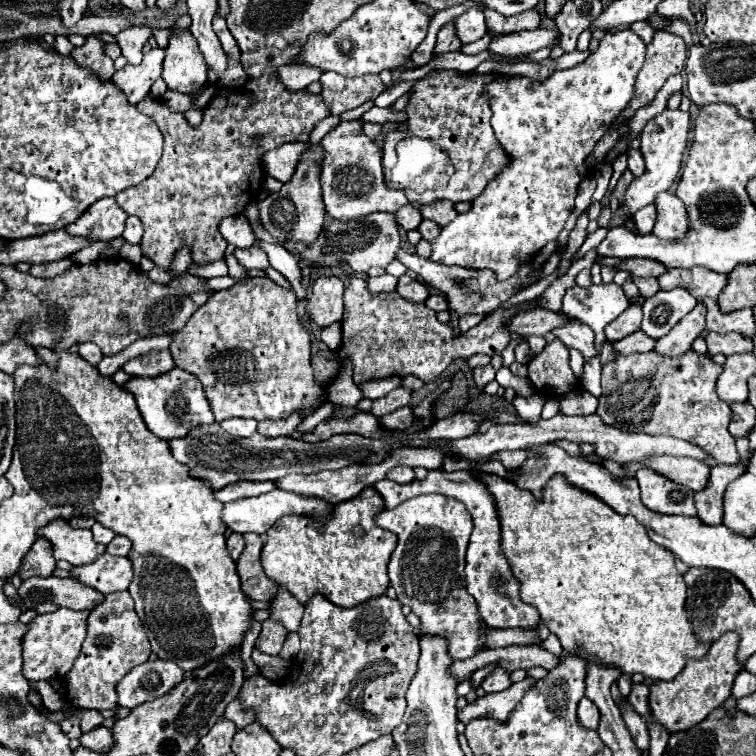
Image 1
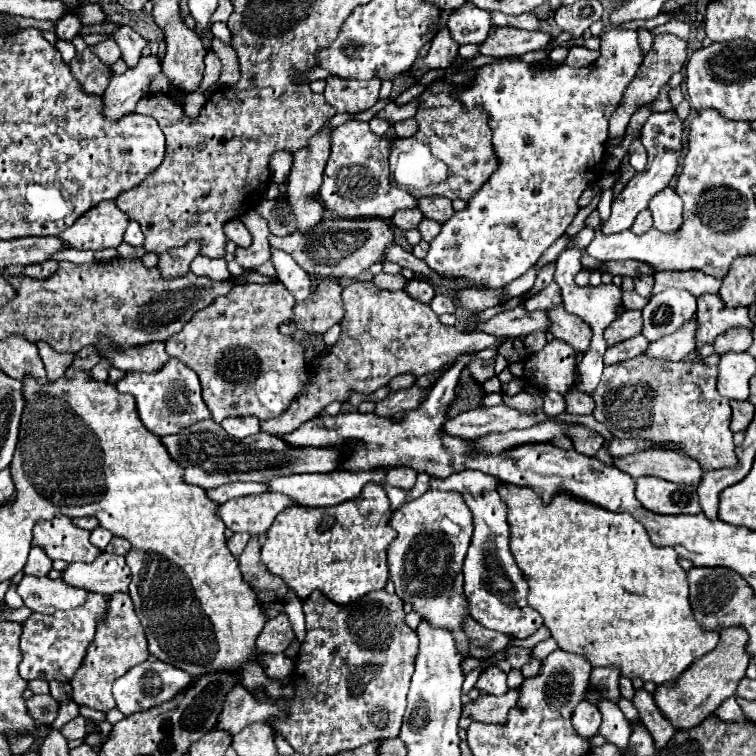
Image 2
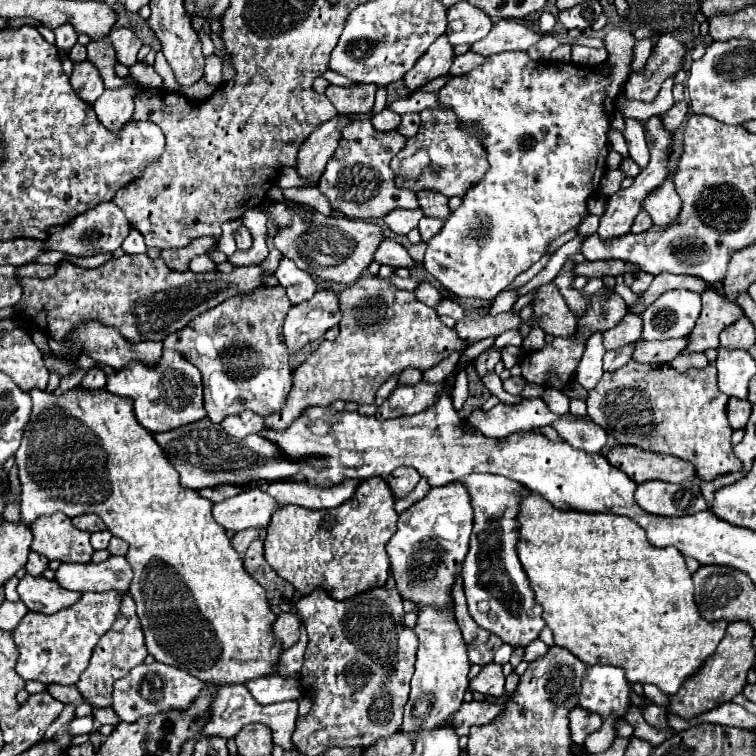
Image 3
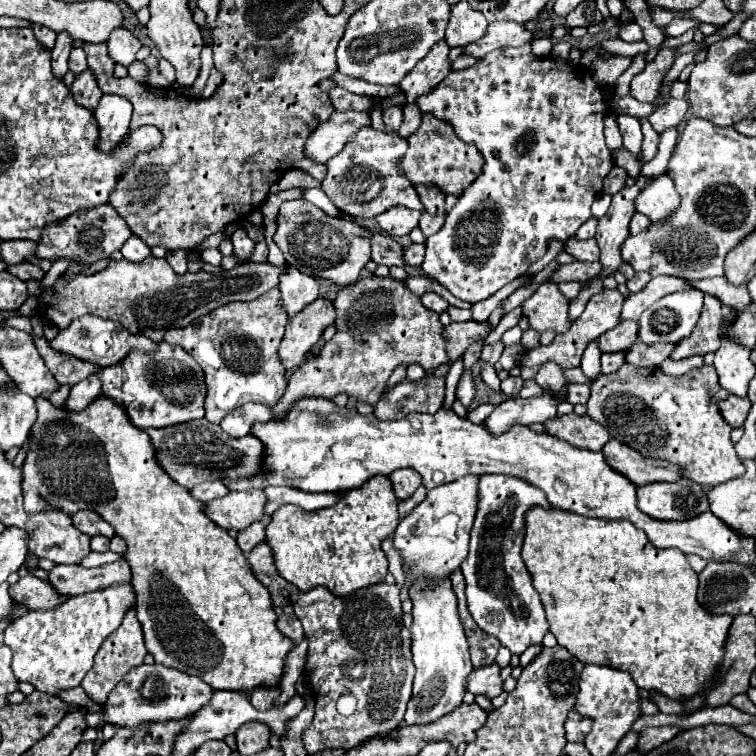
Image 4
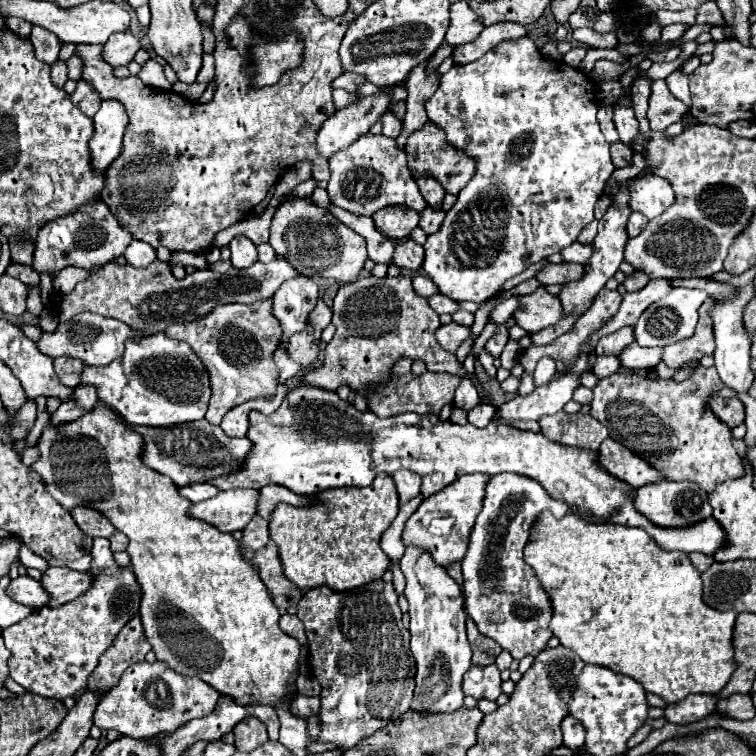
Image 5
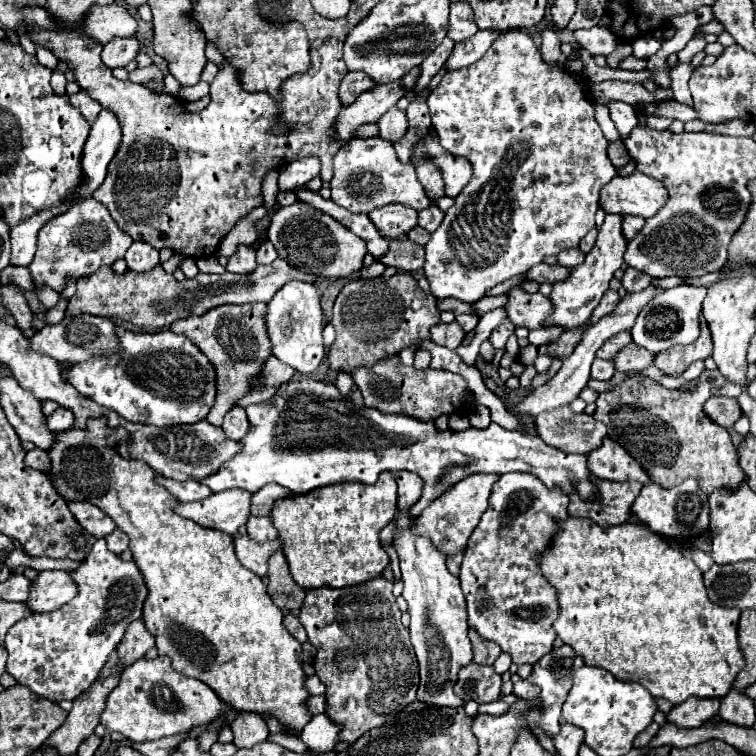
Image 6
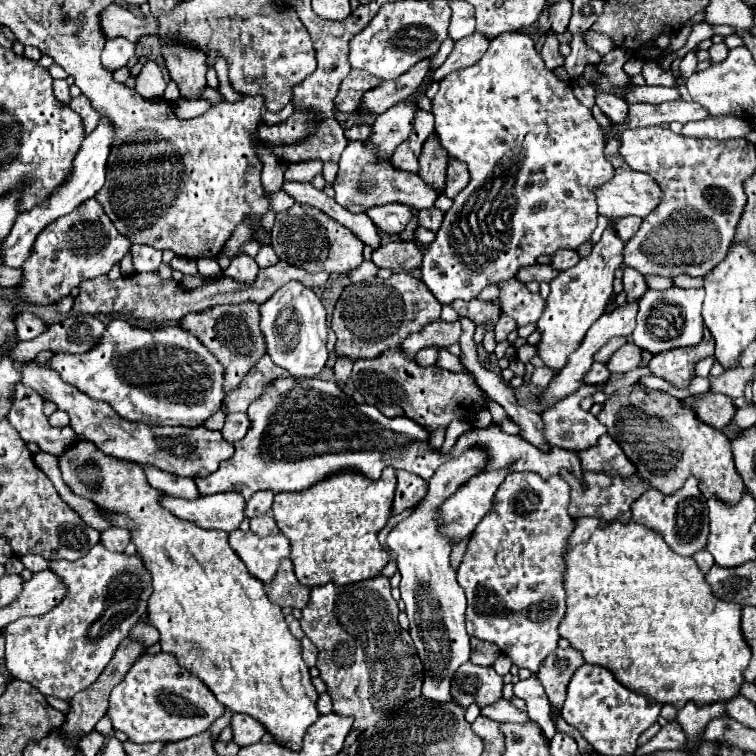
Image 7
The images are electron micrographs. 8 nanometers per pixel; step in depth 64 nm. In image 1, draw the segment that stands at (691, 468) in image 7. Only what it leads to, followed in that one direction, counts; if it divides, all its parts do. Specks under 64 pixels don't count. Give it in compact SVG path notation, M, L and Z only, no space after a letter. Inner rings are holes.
M656 352L618 356L614 364L602 370L602 396L596 414L604 424L624 428L628 432L644 432L652 436L674 436L688 440L708 452L716 464L736 464L740 460L734 436L728 432L730 406L716 394L716 380L722 372L710 356L688 352L680 358L660 356Z

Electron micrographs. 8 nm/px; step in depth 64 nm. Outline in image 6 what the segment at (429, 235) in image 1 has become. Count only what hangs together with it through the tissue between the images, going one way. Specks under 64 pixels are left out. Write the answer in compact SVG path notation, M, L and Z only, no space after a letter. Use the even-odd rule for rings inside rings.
M430 204L426 210L418 212L418 226L422 226L432 234L442 224L442 218L444 218L444 212L436 204Z

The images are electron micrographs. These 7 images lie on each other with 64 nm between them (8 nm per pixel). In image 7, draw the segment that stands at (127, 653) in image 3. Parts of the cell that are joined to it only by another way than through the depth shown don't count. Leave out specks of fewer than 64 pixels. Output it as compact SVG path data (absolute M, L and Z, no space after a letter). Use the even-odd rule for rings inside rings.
M138 622L138 624L132 628L130 636L132 636L134 640L140 640L140 642L144 642L146 646L150 646L150 644L156 644L156 642L160 640L160 634L156 632L156 628L152 628L152 626L144 624L144 622Z

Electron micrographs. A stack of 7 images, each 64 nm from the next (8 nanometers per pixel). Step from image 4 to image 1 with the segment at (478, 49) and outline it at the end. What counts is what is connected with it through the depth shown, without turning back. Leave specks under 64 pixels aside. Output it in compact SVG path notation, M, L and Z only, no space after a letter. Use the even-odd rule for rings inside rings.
M536 28L530 32L512 32L508 36L492 38L492 54L498 56L522 56L550 46L556 40L558 32L550 28Z

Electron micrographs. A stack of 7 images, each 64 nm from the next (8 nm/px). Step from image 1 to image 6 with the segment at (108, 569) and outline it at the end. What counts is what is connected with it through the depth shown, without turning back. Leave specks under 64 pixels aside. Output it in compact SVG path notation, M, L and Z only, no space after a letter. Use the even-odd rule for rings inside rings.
M44 570L38 572L36 580L32 580L26 606L36 614L52 612L70 602L72 596L76 596L76 584L66 570Z

